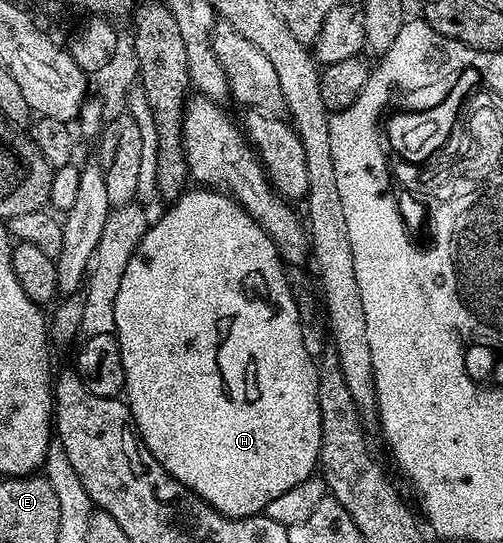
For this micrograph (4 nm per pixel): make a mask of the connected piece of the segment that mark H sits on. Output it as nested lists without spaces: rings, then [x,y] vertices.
[[[195,186],[190,190],[184,191],[178,200],[170,205],[171,208],[159,221],[152,223],[145,235],[141,238],[139,245],[133,250],[133,258],[129,258],[129,266],[125,266],[125,274],[121,277],[121,286],[117,289],[117,302],[113,306],[113,318],[115,319],[114,338],[121,346],[121,366],[125,366],[125,403],[131,410],[131,417],[135,419],[135,427],[139,429],[139,436],[145,442],[145,446],[161,462],[161,466],[177,482],[181,482],[190,492],[197,493],[203,501],[211,508],[215,508],[222,516],[238,518],[241,516],[254,516],[262,513],[277,494],[285,494],[285,490],[293,490],[295,484],[300,484],[306,480],[312,479],[319,463],[319,451],[323,441],[323,423],[321,422],[321,410],[319,409],[319,370],[316,361],[311,360],[311,352],[307,349],[307,344],[303,341],[303,324],[304,321],[298,314],[298,308],[295,305],[295,299],[288,284],[289,276],[285,271],[285,265],[275,249],[274,242],[261,230],[257,221],[246,212],[234,198],[227,195],[222,190],[208,190],[203,186]]]

